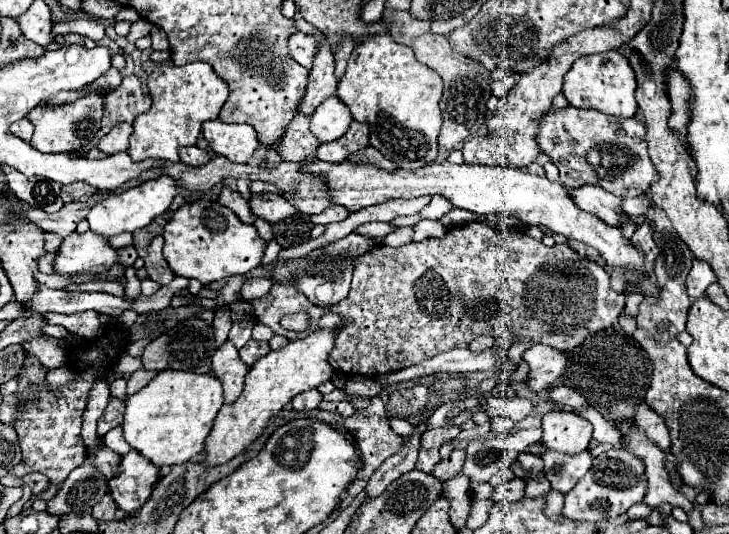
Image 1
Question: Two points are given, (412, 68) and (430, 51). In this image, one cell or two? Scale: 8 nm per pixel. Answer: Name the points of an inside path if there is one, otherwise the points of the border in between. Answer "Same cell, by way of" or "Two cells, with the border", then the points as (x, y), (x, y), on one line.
Two cells, with the border (388, 33), (395, 42), (409, 46), (419, 62), (432, 68), (443, 79), (442, 98), (439, 102), (442, 112), (442, 126), (438, 137), (438, 144)

